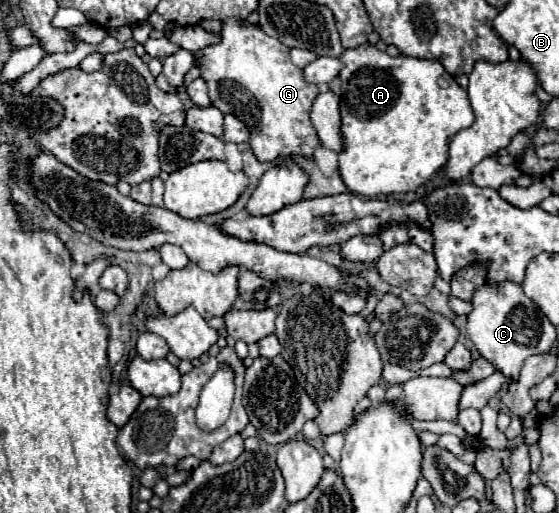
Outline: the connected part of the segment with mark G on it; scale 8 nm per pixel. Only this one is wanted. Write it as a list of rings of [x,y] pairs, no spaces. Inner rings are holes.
[[[227,19],[223,21],[223,29],[219,33],[221,33],[221,43],[205,47],[201,59],[201,77],[209,87],[211,103],[223,113],[231,113],[239,117],[243,125],[247,125],[251,151],[261,163],[279,161],[283,157],[293,157],[293,155],[313,159],[313,153],[321,145],[321,141],[311,125],[309,111],[313,99],[319,95],[319,87],[307,83],[303,71],[291,63],[289,47],[285,47],[279,39],[263,33],[257,25],[245,27],[237,19]]]

